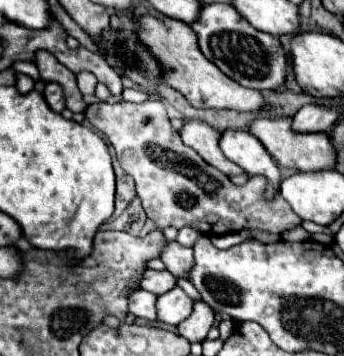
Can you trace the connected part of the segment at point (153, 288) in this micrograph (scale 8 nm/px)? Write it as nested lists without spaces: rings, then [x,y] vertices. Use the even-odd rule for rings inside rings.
[[[146,270],[144,278],[140,282],[142,290],[148,290],[148,292],[152,292],[156,296],[166,294],[174,286],[176,286],[176,278],[168,270],[162,270],[162,272],[158,272],[158,270]]]

